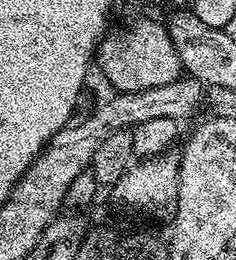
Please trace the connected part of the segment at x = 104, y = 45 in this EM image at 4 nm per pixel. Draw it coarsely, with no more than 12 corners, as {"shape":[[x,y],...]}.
{"shape":[[136,20],[94,56],[116,92],[182,76],[167,27]]}

